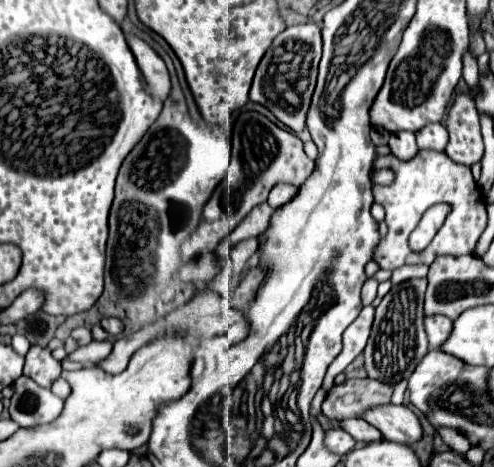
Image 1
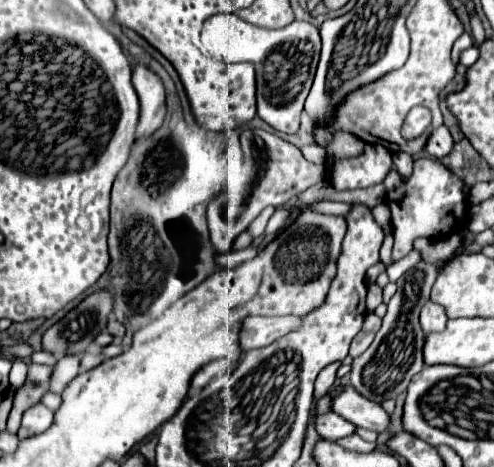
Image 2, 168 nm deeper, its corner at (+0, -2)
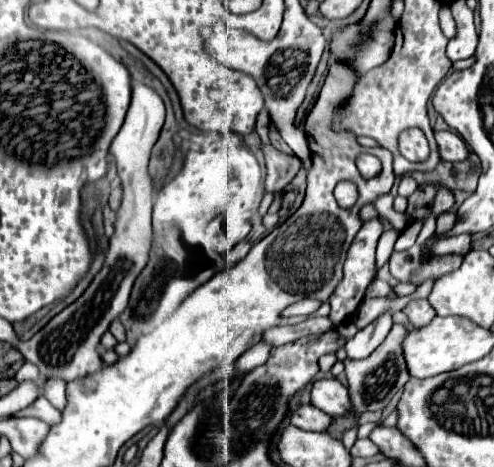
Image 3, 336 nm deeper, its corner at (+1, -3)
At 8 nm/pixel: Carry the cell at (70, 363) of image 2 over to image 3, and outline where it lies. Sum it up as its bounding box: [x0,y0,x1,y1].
[43,379,65,411]

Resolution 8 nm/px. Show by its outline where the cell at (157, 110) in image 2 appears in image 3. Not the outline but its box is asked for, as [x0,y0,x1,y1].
[17,83,165,387]

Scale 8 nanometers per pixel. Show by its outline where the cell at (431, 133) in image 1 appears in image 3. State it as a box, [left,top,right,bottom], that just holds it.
[435,131,469,161]

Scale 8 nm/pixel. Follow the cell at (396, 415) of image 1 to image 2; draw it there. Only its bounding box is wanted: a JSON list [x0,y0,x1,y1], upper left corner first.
[332,386,390,434]

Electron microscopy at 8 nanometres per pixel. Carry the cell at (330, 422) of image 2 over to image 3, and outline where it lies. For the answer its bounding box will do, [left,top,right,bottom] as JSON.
[289,405,331,431]

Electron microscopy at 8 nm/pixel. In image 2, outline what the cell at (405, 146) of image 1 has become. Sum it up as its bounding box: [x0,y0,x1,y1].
[392,152,414,176]

